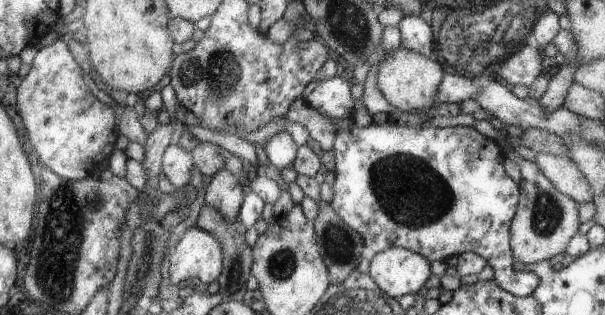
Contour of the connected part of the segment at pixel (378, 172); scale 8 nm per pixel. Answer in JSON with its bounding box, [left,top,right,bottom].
[302,75,538,297]

